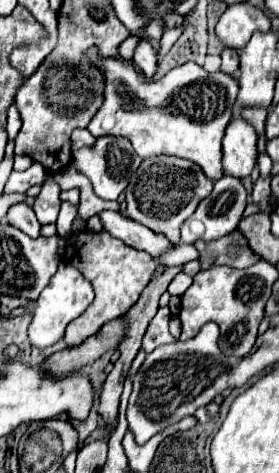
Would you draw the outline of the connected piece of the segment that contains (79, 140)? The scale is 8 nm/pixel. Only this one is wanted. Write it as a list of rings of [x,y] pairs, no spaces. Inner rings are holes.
[[[75,130],[73,132],[73,144],[71,150],[81,150],[81,148],[91,148],[95,146],[95,138],[91,138],[91,134],[87,130]]]

